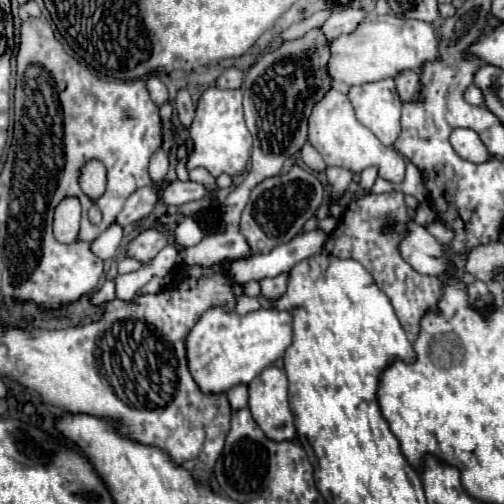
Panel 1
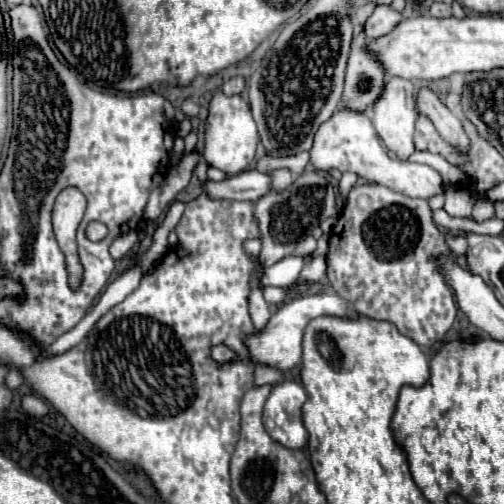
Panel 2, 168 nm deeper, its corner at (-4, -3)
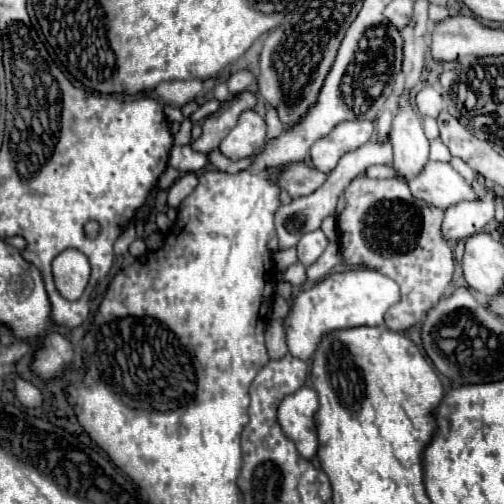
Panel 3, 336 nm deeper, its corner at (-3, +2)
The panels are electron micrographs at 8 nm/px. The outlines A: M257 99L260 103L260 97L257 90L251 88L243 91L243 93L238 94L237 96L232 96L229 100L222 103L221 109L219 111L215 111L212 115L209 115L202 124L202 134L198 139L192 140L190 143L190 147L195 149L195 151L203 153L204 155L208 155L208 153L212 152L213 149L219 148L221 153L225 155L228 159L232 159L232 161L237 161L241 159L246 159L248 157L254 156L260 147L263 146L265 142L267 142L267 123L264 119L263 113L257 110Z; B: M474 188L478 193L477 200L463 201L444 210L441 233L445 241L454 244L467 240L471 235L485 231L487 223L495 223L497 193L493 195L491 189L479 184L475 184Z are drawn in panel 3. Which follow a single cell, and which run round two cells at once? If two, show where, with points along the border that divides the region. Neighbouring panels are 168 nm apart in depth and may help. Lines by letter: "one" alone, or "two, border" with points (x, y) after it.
A: two, border (256, 110), (246, 110), (220, 141), (219, 147)
B: one

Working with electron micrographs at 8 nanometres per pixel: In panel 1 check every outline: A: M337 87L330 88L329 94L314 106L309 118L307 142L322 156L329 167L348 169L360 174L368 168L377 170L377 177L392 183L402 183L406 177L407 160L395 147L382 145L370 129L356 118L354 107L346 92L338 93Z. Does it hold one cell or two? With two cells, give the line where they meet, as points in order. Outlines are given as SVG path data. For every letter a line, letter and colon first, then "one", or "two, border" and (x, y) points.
A: one

